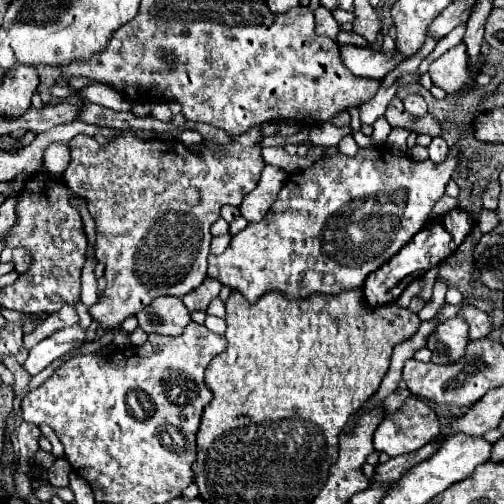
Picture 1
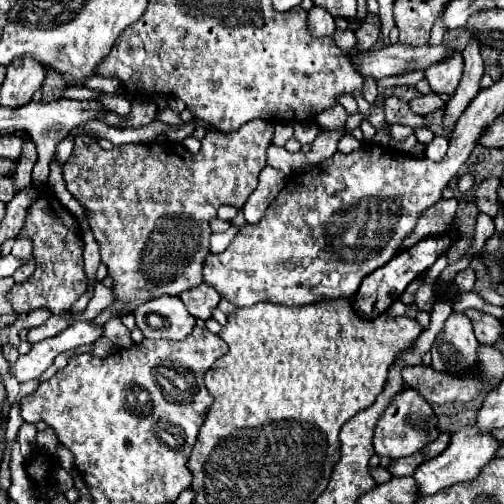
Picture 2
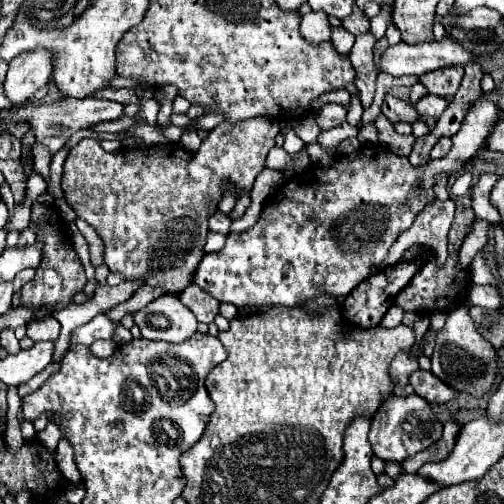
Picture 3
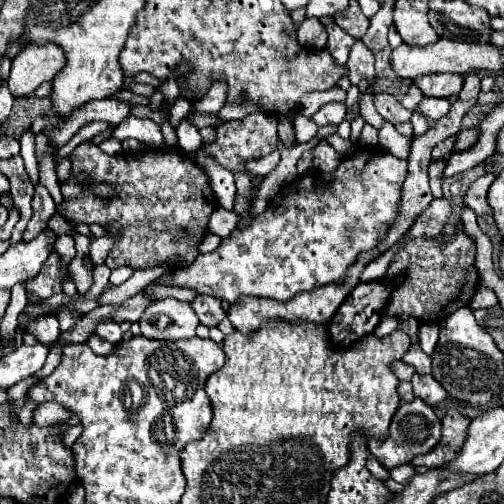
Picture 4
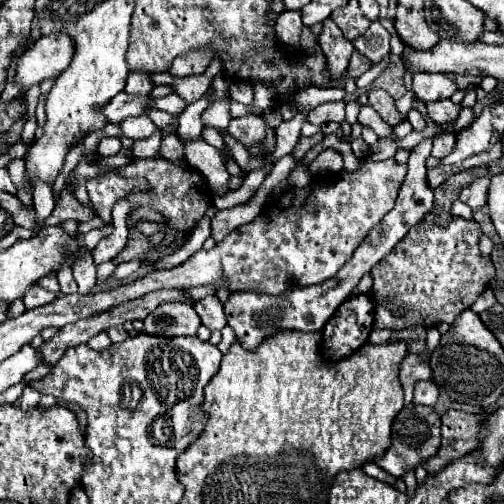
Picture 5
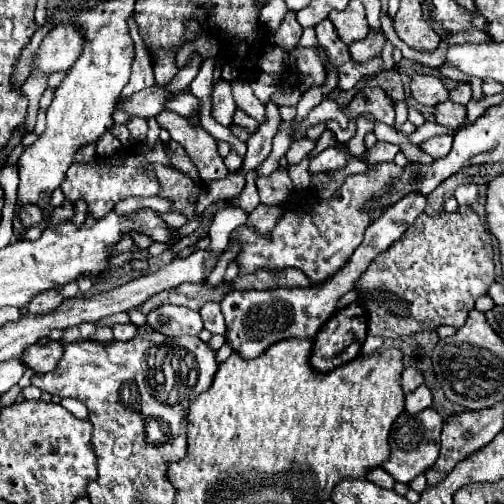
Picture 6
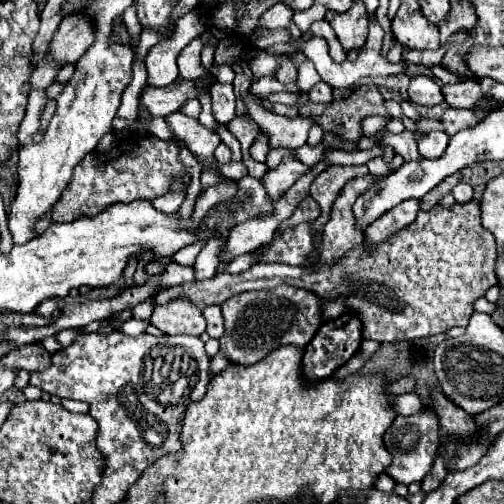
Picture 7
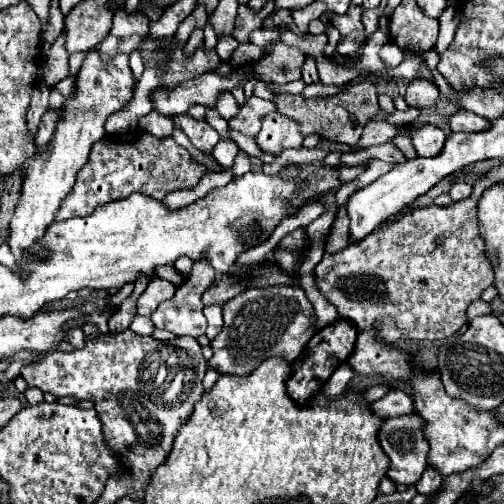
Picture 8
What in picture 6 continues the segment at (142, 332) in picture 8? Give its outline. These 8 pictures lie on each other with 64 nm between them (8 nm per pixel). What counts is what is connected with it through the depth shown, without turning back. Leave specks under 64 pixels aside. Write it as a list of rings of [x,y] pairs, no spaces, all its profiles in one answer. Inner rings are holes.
[[[116,324],[116,326],[112,326],[112,332],[114,332],[116,340],[126,342],[136,336],[136,326],[134,324]]]

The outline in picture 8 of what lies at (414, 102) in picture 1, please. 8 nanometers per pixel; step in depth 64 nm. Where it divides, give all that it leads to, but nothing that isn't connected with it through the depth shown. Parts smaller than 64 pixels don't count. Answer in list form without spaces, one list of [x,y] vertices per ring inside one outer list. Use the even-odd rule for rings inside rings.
[[[458,110],[448,118],[448,124],[452,132],[480,132],[490,126],[490,120],[468,110]]]

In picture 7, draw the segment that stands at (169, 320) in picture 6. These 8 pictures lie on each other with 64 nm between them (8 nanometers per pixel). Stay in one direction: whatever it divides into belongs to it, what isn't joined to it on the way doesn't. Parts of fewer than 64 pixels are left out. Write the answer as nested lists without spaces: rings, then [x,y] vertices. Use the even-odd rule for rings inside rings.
[[[172,300],[164,306],[154,308],[150,324],[164,334],[200,336],[206,330],[206,320],[202,312],[188,300]]]

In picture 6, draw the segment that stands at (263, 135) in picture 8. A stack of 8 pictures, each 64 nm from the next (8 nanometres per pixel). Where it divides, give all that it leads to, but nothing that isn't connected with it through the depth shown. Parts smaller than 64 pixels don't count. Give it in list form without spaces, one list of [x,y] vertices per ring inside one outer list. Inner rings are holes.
[[[236,78],[236,80],[230,82],[230,86],[232,86],[232,96],[234,96],[236,106],[242,108],[246,114],[250,114],[254,120],[264,122],[264,118],[266,118],[264,106],[262,106],[262,102],[254,96],[250,84],[244,82],[244,80],[240,80],[240,78]],[[324,100],[324,102],[320,102],[320,104],[304,118],[304,122],[300,124],[298,130],[304,132],[308,126],[322,124],[322,122],[328,122],[328,120],[336,120],[336,122],[340,124],[340,128],[346,128],[346,124],[348,124],[346,114],[342,112],[342,108],[338,106],[338,102],[334,102],[334,100]]]

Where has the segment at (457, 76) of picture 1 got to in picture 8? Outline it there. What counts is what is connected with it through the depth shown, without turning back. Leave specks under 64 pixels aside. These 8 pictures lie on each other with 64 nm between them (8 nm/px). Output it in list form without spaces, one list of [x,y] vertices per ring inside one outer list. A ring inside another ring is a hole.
[[[416,78],[408,84],[404,98],[412,108],[430,108],[430,106],[436,106],[438,96],[440,96],[438,86],[432,80]]]

